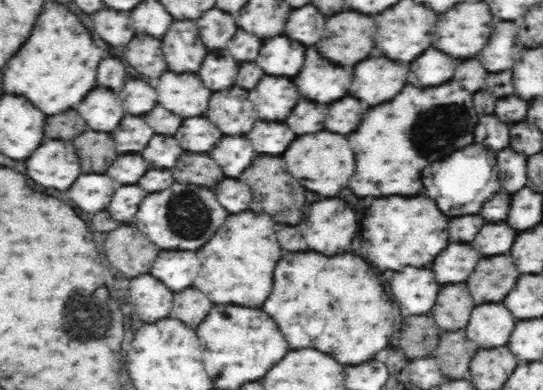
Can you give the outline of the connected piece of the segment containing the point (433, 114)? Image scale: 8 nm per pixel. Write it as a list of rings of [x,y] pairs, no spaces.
[[[448,81],[438,87],[404,87],[400,95],[392,101],[376,105],[366,111],[360,127],[348,135],[356,155],[356,175],[352,175],[348,187],[358,197],[388,197],[388,195],[416,195],[422,189],[422,169],[428,167],[432,161],[444,159],[454,153],[458,147],[466,147],[474,143],[474,127],[478,123],[478,115],[472,105],[472,93],[464,91],[460,83]]]

